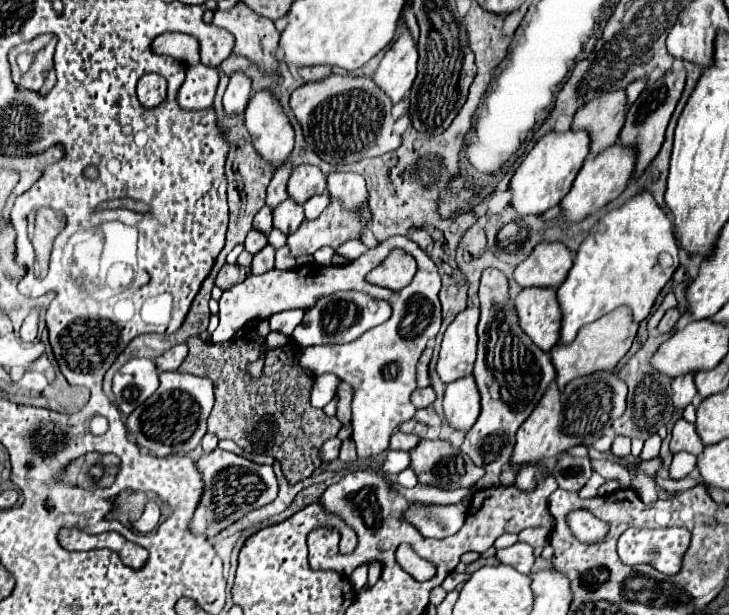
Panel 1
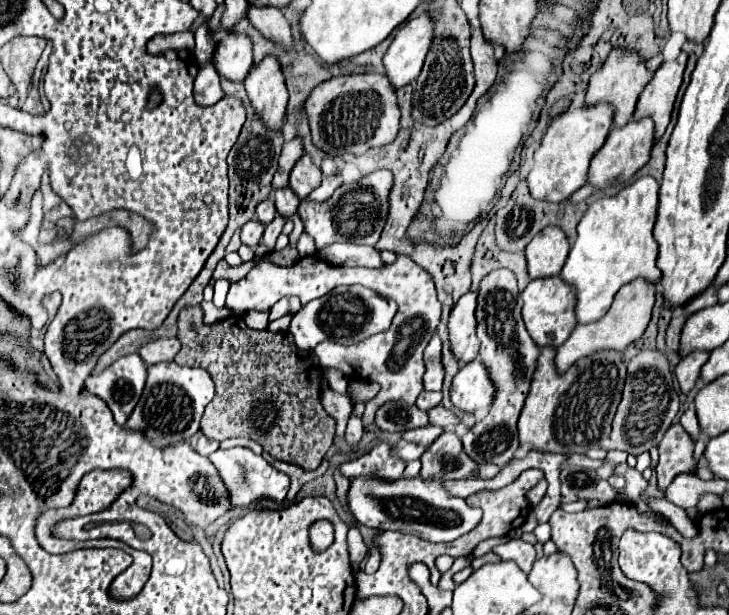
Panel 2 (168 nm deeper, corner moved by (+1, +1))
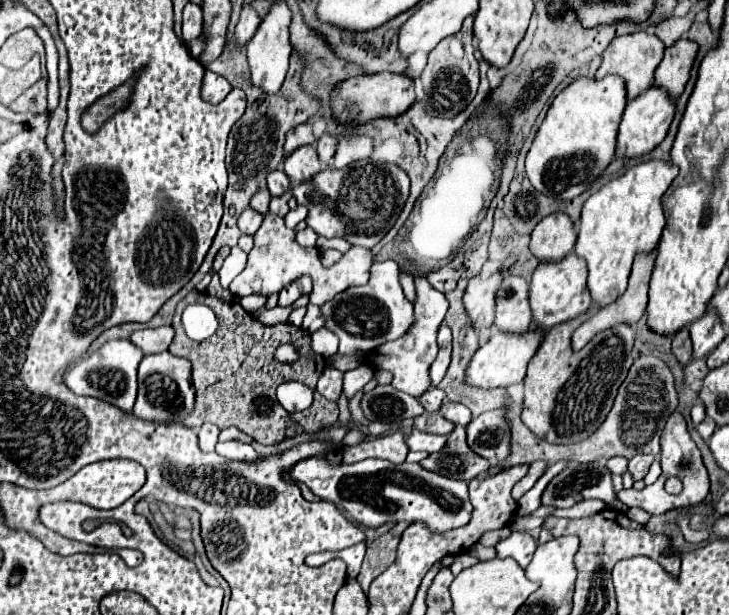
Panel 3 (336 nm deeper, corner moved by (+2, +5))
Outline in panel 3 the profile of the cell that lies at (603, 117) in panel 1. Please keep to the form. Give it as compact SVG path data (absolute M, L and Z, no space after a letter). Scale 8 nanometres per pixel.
M637 31L637 33L615 37L603 53L603 61L595 73L595 79L599 81L605 75L619 75L625 81L627 101L633 101L637 95L641 95L645 89L653 85L653 73L663 59L663 51L665 51L665 45L653 31Z

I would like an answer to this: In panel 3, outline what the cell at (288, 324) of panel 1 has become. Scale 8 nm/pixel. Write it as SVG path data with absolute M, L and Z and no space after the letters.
M301 277L299 281L293 281L279 293L279 307L289 307L295 299L299 299L301 295L309 295L309 293L311 293L311 279Z

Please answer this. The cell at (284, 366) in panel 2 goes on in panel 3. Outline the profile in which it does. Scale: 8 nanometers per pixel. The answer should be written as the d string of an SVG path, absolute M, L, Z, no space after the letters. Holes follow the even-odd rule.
M191 291L177 305L177 311L173 317L173 329L175 329L175 339L169 345L169 353L177 357L185 357L193 363L193 385L197 389L195 411L191 417L187 417L185 421L187 427L201 427L203 423L213 423L219 429L227 429L235 425L237 429L241 429L243 433L259 441L261 445L277 445L289 437L295 437L301 433L317 433L337 423L337 417L339 417L337 403L327 401L315 389L325 369L325 359L315 357L315 353L311 353L309 333L303 333L301 327L295 329L295 325L291 323L277 323L273 327L267 327L259 323L251 313L243 311L241 305L235 305L233 301L227 303L207 293ZM191 303L203 303L211 307L219 319L219 329L207 341L201 341L201 343L191 341L181 327L181 313ZM283 343L291 343L297 349L299 353L297 361L279 363L275 359L277 347ZM287 381L301 381L307 387L311 387L315 399L309 409L301 413L287 413L279 405L275 397L275 389L277 385Z

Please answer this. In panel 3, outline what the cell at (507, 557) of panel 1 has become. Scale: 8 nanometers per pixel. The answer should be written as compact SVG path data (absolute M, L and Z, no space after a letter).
M513 531L507 539L499 541L495 545L495 549L497 549L497 557L501 557L501 559L513 557L525 569L531 563L531 559L533 559L537 543L535 543L535 539L529 533Z

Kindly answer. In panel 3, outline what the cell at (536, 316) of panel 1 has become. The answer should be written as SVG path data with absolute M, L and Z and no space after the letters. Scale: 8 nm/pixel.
M573 253L557 265L539 265L529 285L529 309L533 315L535 331L549 331L551 327L571 321L591 307L591 295L587 293L587 267Z

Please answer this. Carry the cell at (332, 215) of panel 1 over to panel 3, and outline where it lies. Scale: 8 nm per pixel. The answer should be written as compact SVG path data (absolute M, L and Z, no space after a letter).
M363 159L351 169L323 169L311 181L293 187L293 197L309 209L307 225L321 237L341 237L351 245L375 247L397 221L409 195L409 177L401 167Z

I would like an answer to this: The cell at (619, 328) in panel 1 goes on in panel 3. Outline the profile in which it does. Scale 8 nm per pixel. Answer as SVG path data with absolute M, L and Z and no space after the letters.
M651 253L651 257L639 257L639 255L637 255L635 265L633 265L633 271L631 271L631 277L629 277L629 287L627 287L625 295L619 297L619 301L607 305L607 309L595 311L583 325L579 325L579 327L575 329L575 333L573 333L573 337L571 337L571 349L573 349L573 351L583 349L597 333L601 333L601 331L605 331L605 329L611 329L611 327L621 325L621 323L631 325L631 327L637 325L637 321L643 317L645 307L647 307L647 301L649 301L647 291L649 291L649 279L651 279L653 263L655 263L655 253Z

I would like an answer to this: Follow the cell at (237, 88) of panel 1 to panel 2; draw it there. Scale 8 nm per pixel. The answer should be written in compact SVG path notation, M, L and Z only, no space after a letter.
M228 31L214 51L214 67L232 81L244 81L252 67L252 41L246 33Z

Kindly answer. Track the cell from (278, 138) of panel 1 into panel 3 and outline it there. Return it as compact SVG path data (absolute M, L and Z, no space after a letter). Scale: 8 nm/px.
M275 3L267 17L261 21L255 37L247 43L247 61L251 67L251 83L263 89L263 93L279 93L287 69L289 69L289 57L291 57L291 43L289 43L289 21L291 21L291 11L287 9L285 3Z

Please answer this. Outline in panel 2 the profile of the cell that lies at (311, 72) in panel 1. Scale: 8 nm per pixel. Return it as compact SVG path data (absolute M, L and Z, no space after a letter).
M250 5L248 7L248 19L264 37L276 41L278 45L282 45L286 49L290 49L294 45L294 39L290 35L290 25L278 7Z

